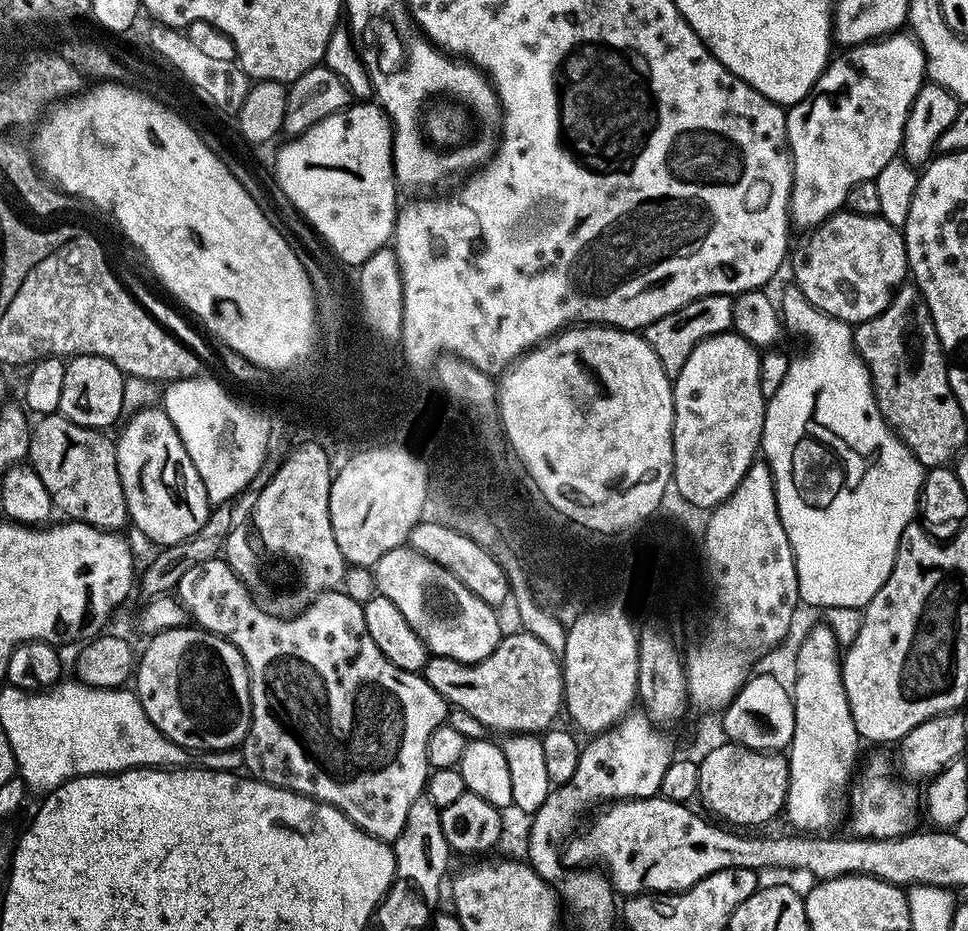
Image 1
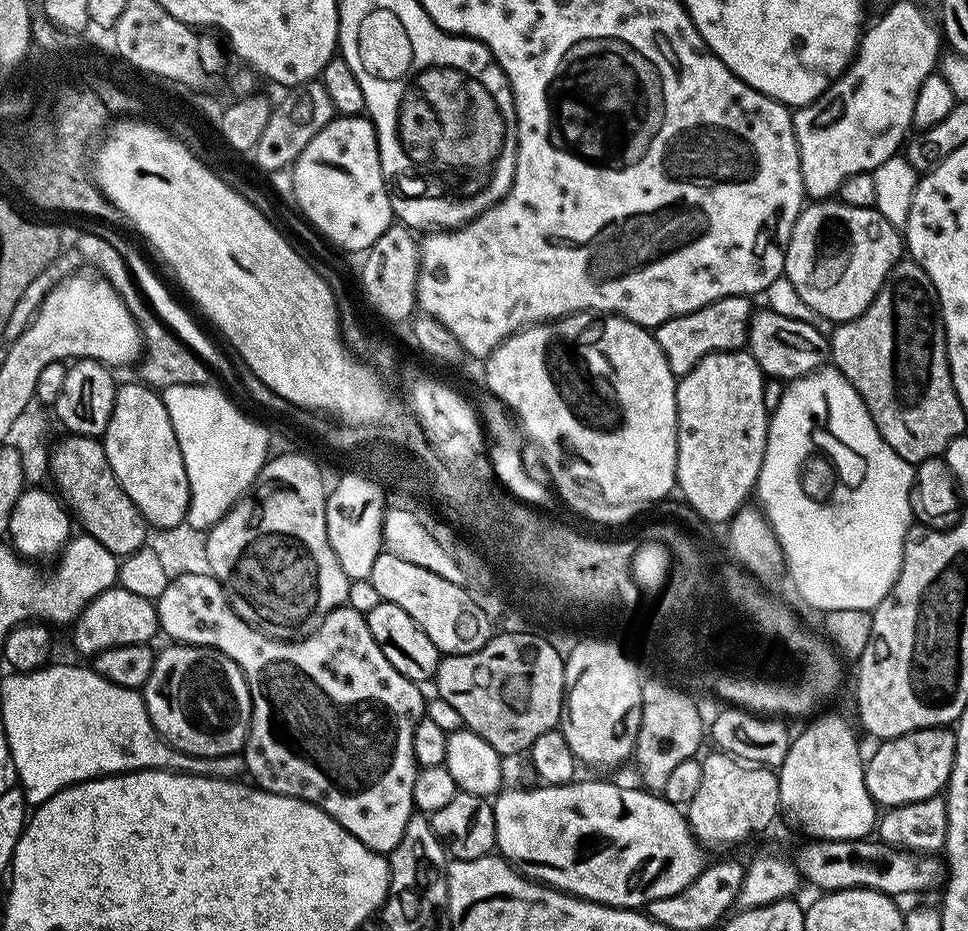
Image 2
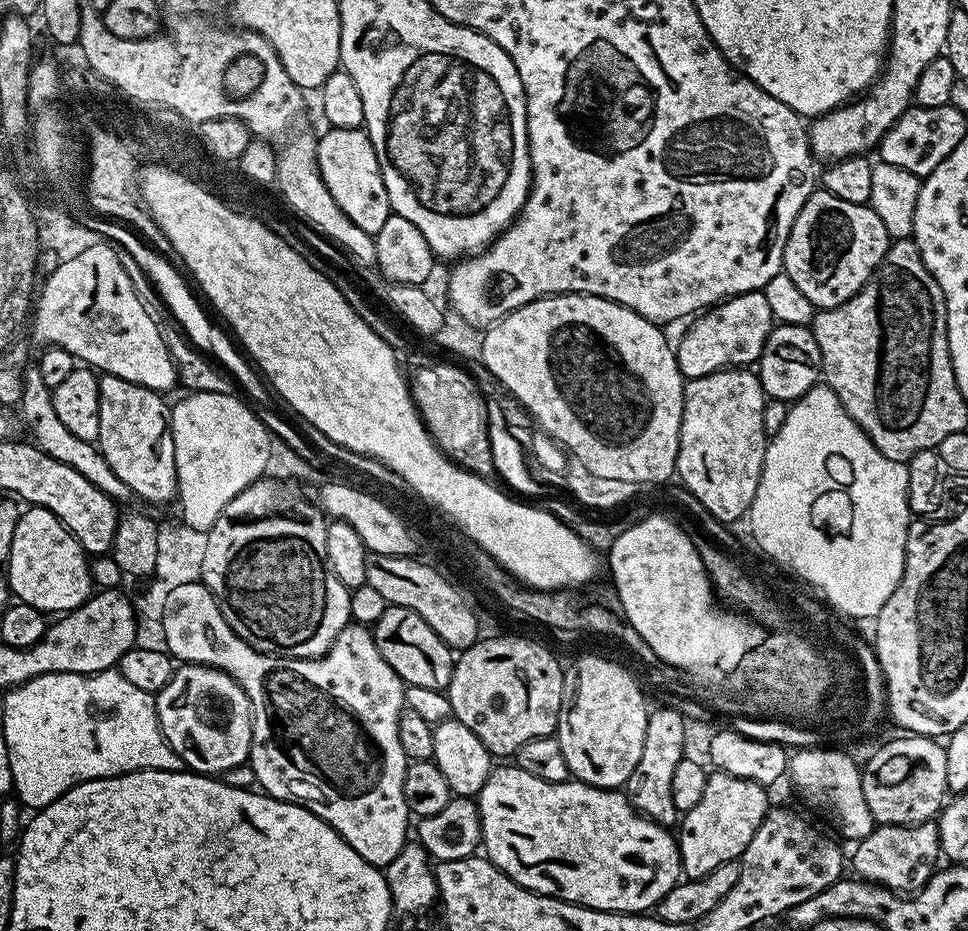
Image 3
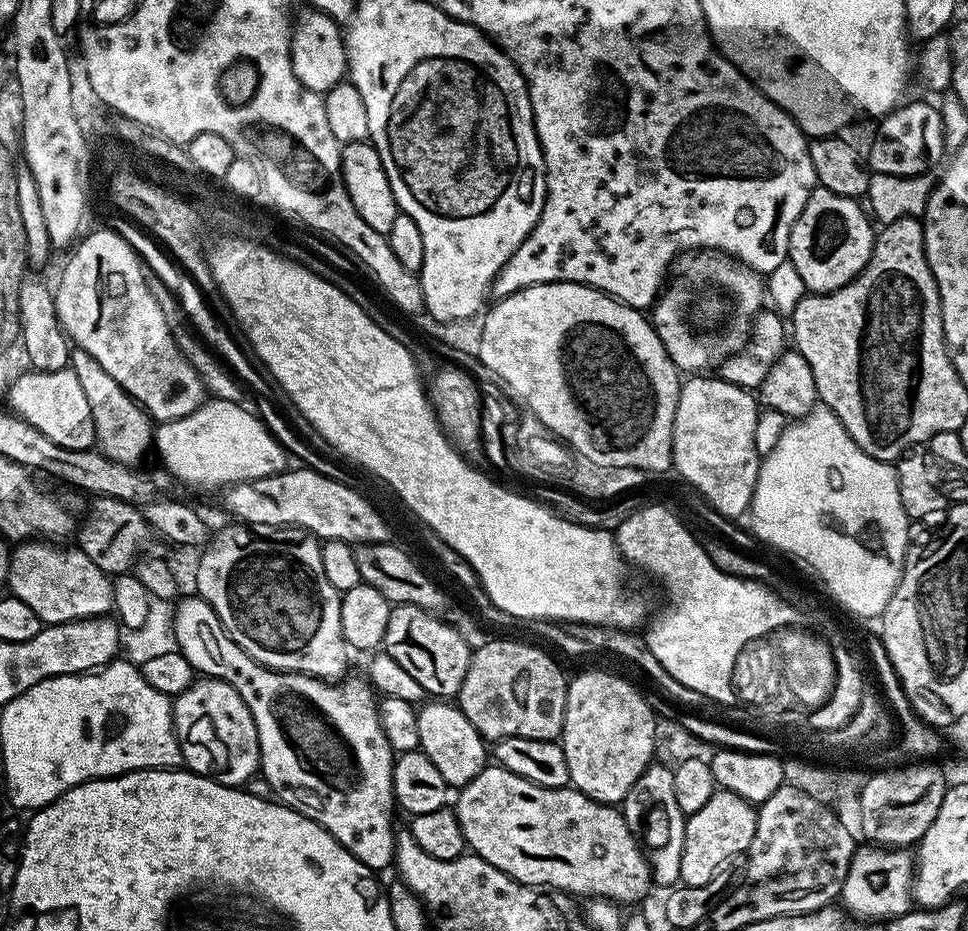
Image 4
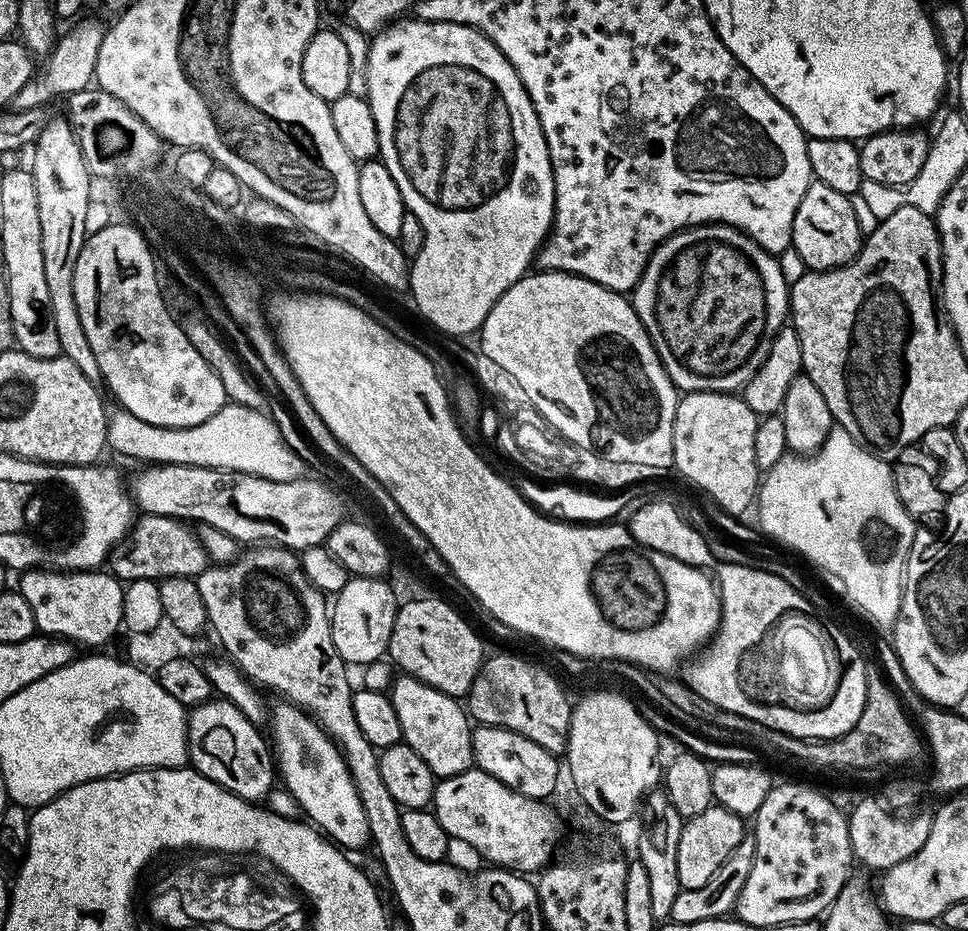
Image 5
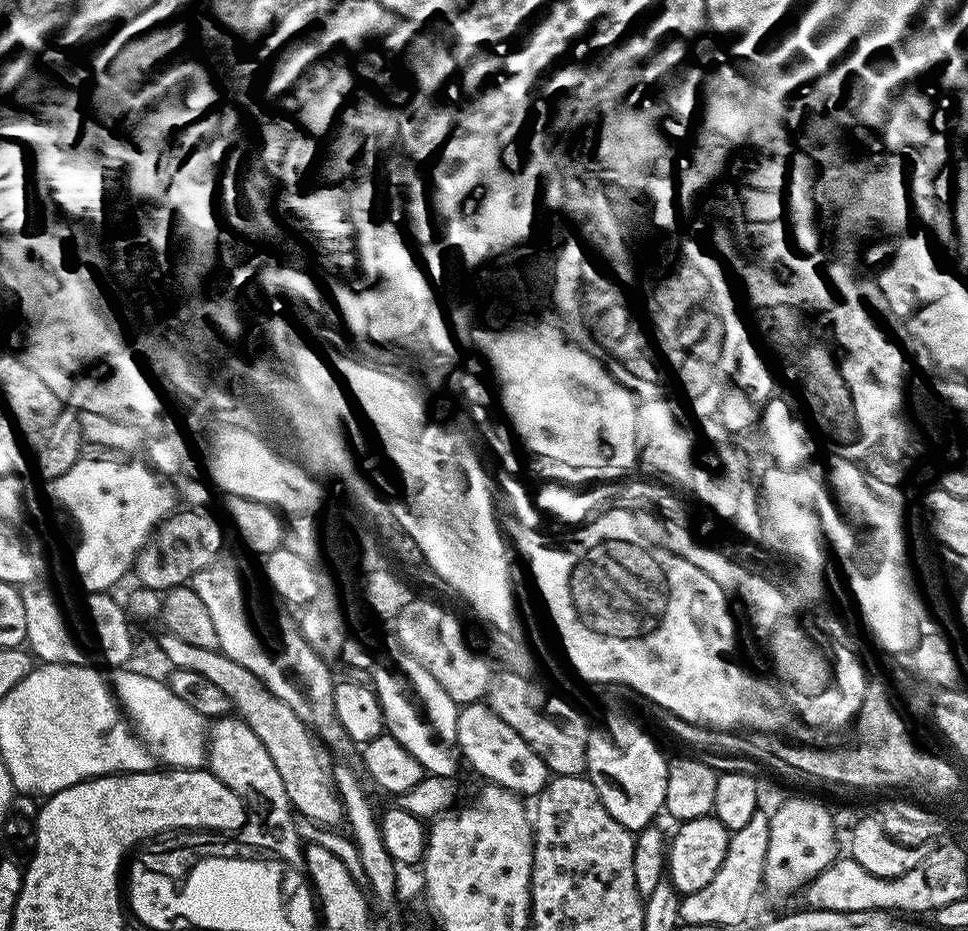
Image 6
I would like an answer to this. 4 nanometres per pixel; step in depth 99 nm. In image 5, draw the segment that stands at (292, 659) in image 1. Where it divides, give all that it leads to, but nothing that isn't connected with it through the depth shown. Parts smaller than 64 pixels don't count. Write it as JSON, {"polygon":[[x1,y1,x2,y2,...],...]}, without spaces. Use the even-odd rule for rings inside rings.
{"polygon":[[280,702,276,709,271,709,270,724,272,720,272,736,270,744,274,749,274,764,278,769,278,776,282,779,283,787,288,789,300,804,301,813,323,835,331,838,341,849,360,848,369,843,368,823,366,814,362,810,362,802,358,798,358,790,354,790,354,782,350,778,350,770,346,766,340,747,328,737,328,732,313,716,309,716,303,708,291,702]]}

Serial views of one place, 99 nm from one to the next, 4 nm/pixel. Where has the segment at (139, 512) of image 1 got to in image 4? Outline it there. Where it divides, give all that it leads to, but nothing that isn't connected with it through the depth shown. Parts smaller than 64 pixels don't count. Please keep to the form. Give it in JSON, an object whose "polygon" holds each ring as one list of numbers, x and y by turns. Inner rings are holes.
{"polygon":[[73,347,70,361,72,373,78,378,82,390,90,402,90,414,94,414,94,430,98,441,99,451,109,456,119,464,139,465,140,459,153,447,154,421,143,408,137,404,136,399,126,391,86,350]]}

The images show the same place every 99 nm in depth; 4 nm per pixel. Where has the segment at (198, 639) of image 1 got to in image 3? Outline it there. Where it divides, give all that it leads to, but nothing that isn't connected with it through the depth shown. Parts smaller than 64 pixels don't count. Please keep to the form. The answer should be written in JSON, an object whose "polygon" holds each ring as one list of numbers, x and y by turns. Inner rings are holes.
{"polygon":[[181,663,179,667,173,671,170,682,166,682,166,686,162,686,162,690,155,693,155,698,156,713,158,714,158,722,160,723,162,734,166,738,168,745,172,747,172,751,177,752,183,758,185,765,187,765,191,771,216,778,221,774,228,772,231,768,237,768,240,764,249,763,252,755,252,707,248,701,248,695,241,690,238,686,238,682,234,678,230,678,222,670,218,670,217,668,208,668,204,664]]}

